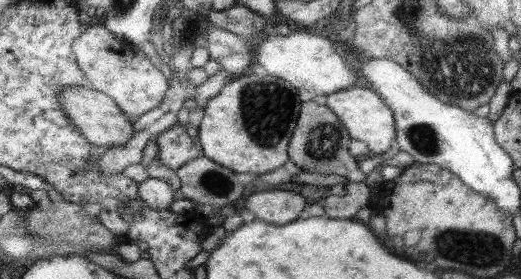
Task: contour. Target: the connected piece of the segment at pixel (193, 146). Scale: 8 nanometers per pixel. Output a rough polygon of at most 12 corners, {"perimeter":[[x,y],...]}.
{"perimeter":[[178,123],[159,134],[161,162],[179,169],[203,157],[197,139]]}

